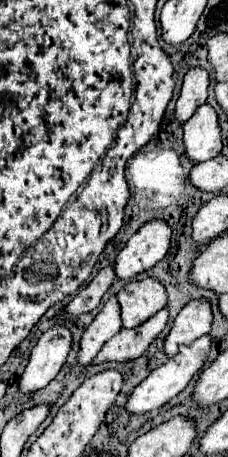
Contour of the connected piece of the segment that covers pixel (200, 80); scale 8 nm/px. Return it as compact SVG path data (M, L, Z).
M191 68L185 74L181 94L177 98L177 108L175 108L175 118L179 122L187 122L199 104L207 100L207 88L209 88L209 70L205 68Z

